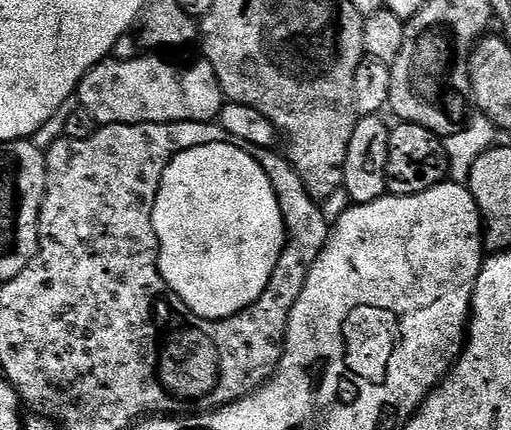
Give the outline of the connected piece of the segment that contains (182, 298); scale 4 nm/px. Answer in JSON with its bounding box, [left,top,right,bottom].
[149,137,288,323]

